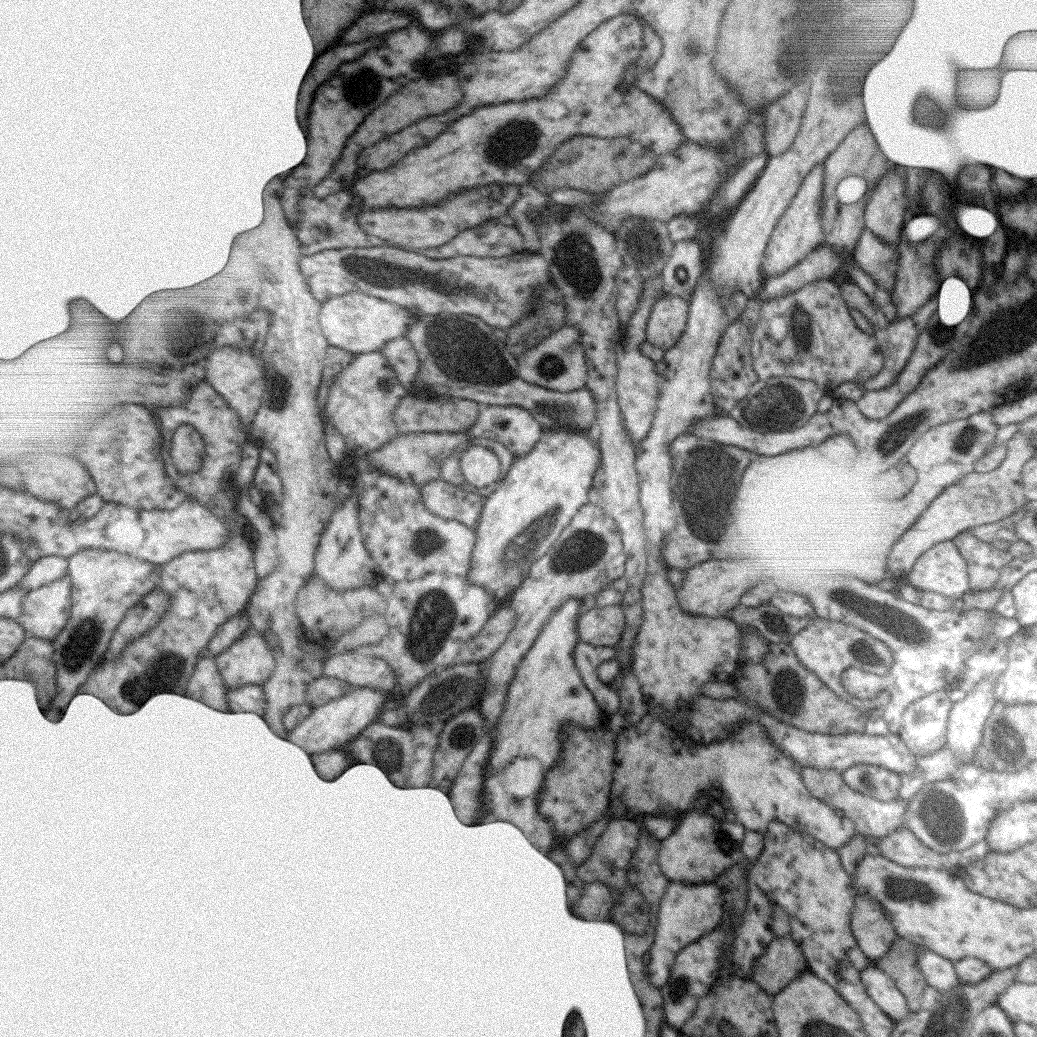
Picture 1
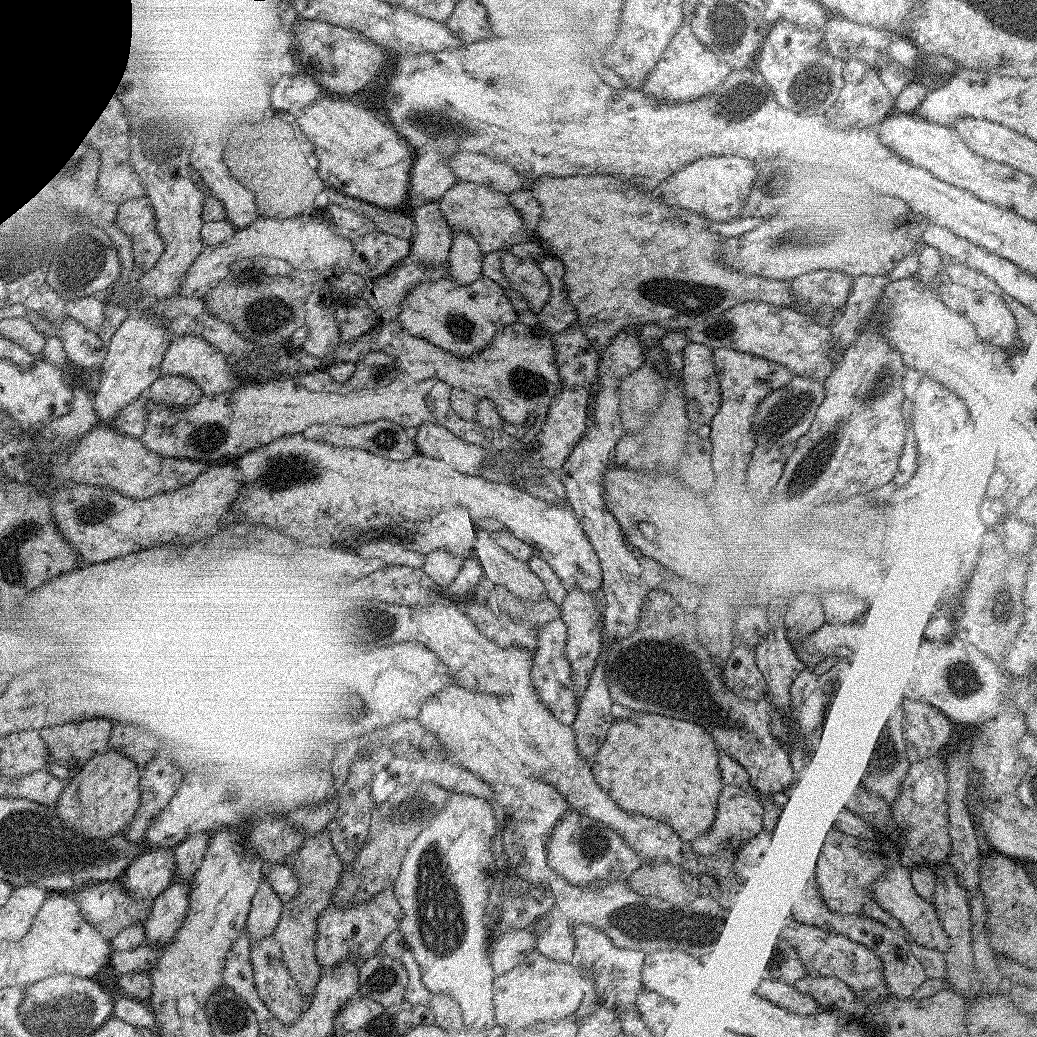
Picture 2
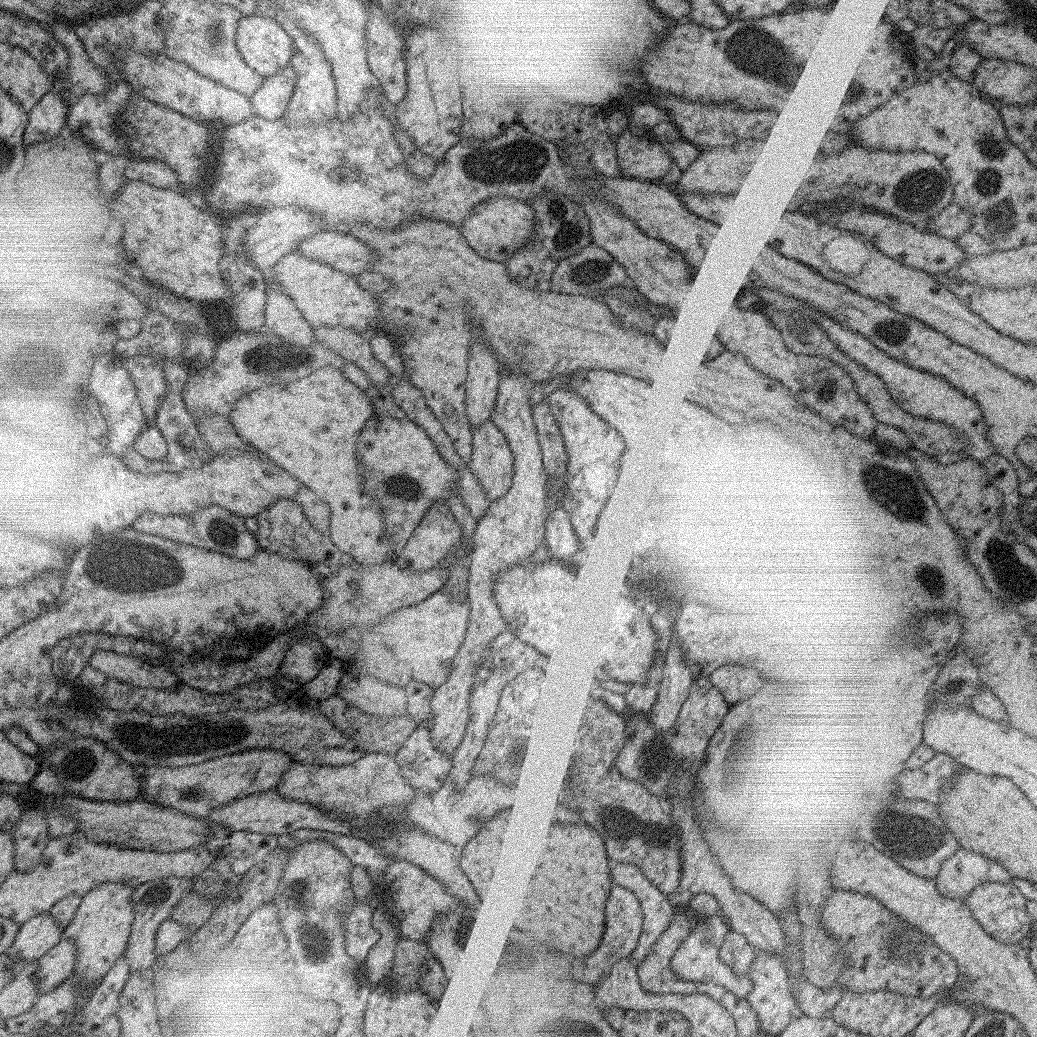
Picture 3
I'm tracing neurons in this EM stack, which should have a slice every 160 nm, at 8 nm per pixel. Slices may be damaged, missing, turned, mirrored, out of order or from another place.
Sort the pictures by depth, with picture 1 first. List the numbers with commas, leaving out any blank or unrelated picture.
1, 2, 3

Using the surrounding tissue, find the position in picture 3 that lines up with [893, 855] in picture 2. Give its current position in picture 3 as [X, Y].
[715, 918]

